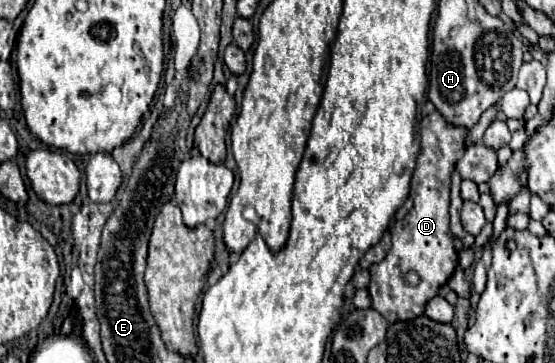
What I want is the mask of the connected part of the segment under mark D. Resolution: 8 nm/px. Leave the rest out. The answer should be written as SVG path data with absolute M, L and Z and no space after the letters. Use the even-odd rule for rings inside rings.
M438 111L424 117L420 123L420 153L418 153L416 169L414 169L414 175L410 181L410 197L414 199L414 207L410 209L410 213L402 221L396 221L390 227L392 247L380 263L374 263L370 267L368 293L372 297L372 309L376 309L388 323L410 321L414 317L420 317L424 313L426 303L438 295L440 287L450 279L450 275L454 273L454 269L458 265L458 253L452 243L454 235L450 231L448 205L450 205L450 171L454 169L460 155L464 155L464 139L466 139L464 127L448 127L448 123L444 123L444 117ZM408 271L418 273L418 277L420 277L418 285L412 287L406 283L404 277Z

